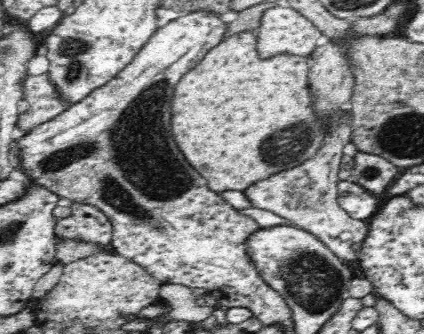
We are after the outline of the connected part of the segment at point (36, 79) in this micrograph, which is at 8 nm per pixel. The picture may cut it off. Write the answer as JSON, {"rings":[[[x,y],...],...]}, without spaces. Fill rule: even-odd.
{"rings":[[[48,74],[27,75],[22,82],[22,87],[23,98],[29,102],[29,108],[17,119],[16,128],[20,134],[59,116],[71,106],[60,99],[58,88],[50,81]]]}

